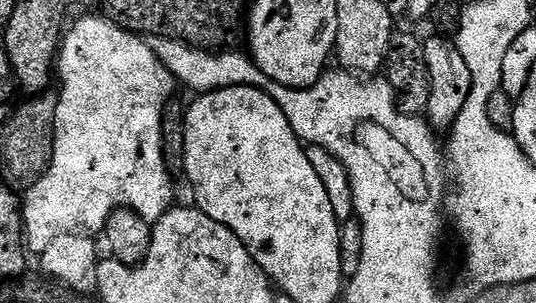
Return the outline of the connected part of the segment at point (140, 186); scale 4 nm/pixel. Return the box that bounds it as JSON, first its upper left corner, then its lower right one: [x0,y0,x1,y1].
[23,17,179,256]

